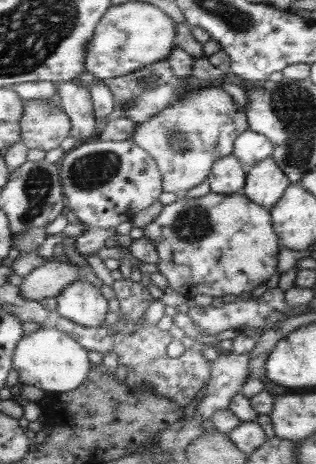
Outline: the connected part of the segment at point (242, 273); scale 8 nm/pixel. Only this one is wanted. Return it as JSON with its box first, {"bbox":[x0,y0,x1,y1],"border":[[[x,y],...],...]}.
{"bbox":[142,191,279,298],"border":[[[210,191],[195,198],[178,194],[175,201],[163,205],[160,212],[142,227],[142,236],[155,246],[158,273],[165,277],[172,291],[186,298],[196,295],[237,296],[245,291],[251,292],[253,287],[265,283],[273,275],[277,265],[279,241],[273,231],[269,212],[249,201],[240,192],[218,194]]]}

